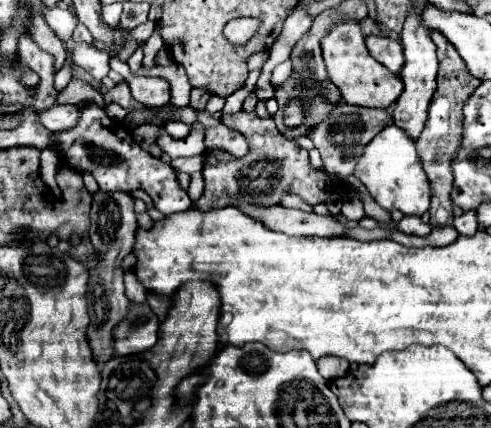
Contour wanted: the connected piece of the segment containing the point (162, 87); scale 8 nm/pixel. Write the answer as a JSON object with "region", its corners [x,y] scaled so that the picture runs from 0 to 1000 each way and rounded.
{"region":[[[238,131],[224,140],[224,159],[240,168],[265,201],[269,224],[297,252],[330,252],[346,238],[346,201],[324,180],[269,175],[257,145]]]}

